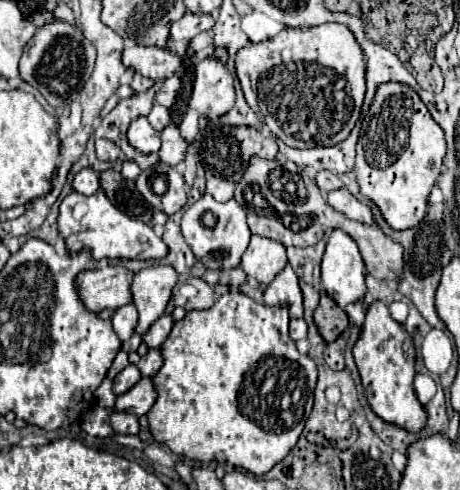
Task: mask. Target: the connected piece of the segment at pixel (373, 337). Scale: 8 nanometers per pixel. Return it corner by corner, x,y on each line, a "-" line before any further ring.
380,300
372,302
366,310
366,320
362,324
360,338
354,344
354,360
360,372
370,408
382,420
402,426
408,432
418,432
420,428
424,428
426,410
416,398
416,392
412,386
414,374
416,374
416,368
414,368
416,350
414,350
412,338
406,332
406,328
390,316
388,306

